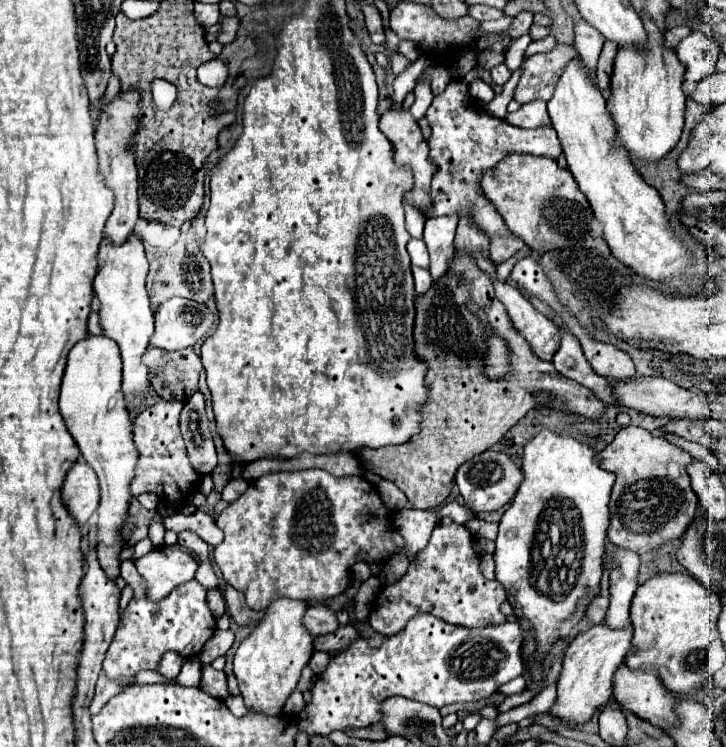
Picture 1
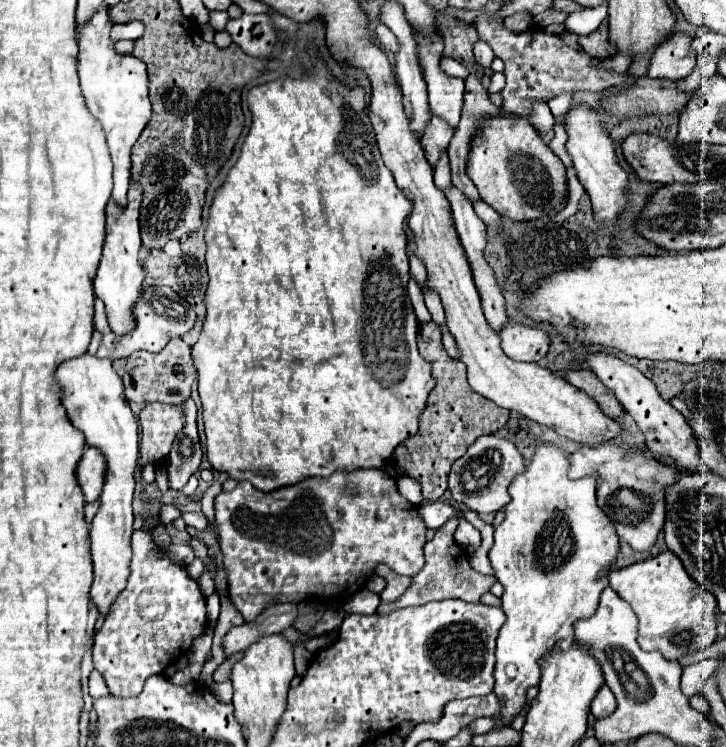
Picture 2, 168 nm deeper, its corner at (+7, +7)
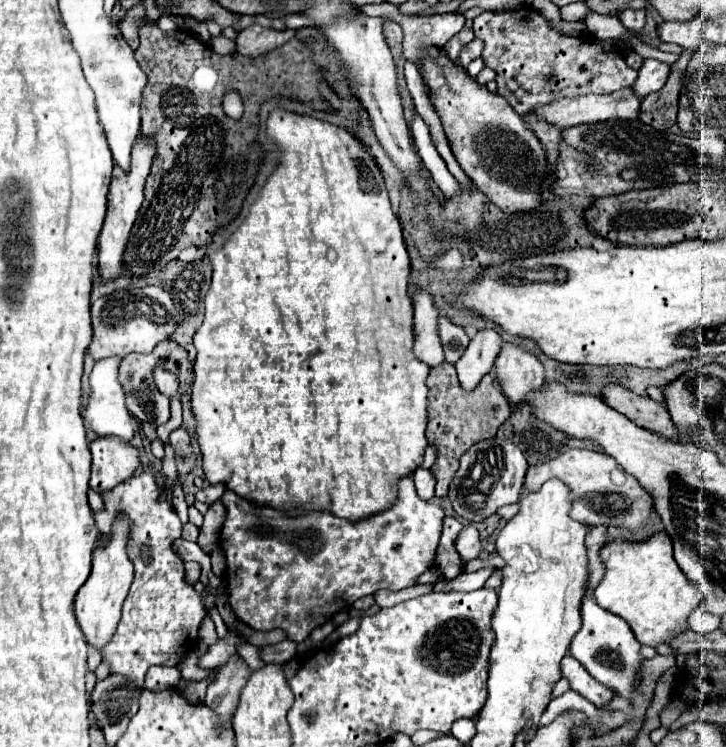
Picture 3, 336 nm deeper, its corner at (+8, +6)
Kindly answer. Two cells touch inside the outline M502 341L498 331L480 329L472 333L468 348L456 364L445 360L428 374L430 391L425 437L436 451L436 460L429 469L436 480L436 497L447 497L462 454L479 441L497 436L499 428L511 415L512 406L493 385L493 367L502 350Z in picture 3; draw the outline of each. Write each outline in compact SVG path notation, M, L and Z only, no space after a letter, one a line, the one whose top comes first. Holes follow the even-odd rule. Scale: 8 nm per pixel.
M480 329L471 335L468 348L455 364L460 385L466 391L477 388L481 379L494 373L496 357L502 350L502 337L494 329Z
M446 360L431 368L427 384L430 391L425 437L436 451L436 460L429 470L436 480L435 496L442 498L449 493L451 478L456 474L462 454L479 441L497 436L499 428L510 417L512 406L493 385L492 375L487 374L477 388L466 391L460 385L455 364Z

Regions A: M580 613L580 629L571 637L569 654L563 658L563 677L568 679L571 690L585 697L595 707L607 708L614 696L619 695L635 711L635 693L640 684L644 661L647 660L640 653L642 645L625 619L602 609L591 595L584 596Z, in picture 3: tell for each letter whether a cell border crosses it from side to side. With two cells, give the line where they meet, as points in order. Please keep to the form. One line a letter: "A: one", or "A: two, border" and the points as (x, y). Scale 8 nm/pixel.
A: two, border (568, 655), (571, 655), (615, 694)

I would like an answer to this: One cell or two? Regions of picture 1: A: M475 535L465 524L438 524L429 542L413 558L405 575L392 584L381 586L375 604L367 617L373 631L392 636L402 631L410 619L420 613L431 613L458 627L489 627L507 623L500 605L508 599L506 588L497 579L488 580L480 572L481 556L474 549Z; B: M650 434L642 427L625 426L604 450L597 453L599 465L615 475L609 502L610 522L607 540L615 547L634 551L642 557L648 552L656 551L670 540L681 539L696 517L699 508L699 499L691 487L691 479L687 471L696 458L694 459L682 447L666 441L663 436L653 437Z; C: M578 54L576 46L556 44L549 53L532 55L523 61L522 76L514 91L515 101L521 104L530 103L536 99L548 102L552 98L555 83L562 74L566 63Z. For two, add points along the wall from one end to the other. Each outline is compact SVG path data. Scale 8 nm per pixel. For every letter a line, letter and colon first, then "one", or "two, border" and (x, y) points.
A: one
B: one
C: one

